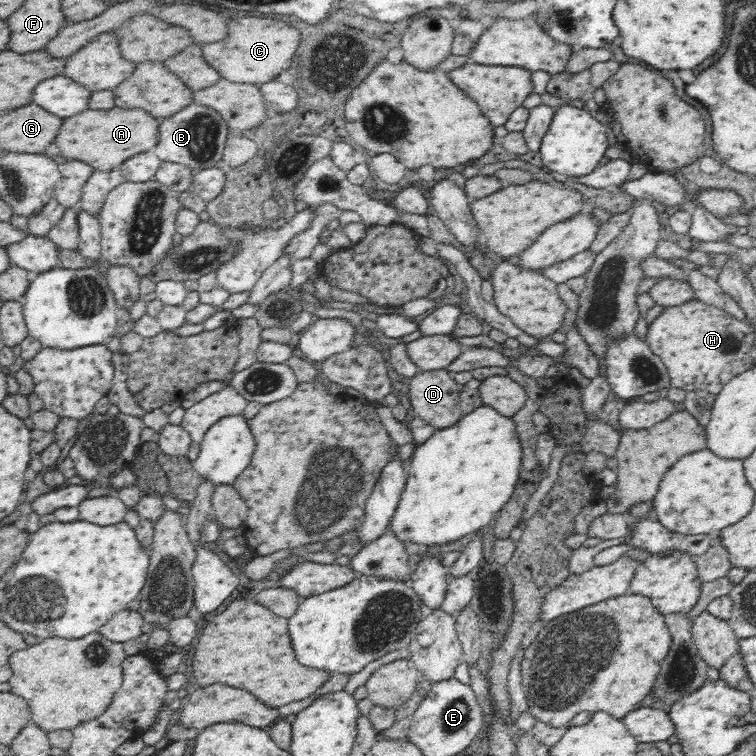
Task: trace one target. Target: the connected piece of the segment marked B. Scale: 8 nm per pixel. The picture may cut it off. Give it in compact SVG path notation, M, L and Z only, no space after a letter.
M192 104L174 114L174 116L161 119L160 140L153 149L161 161L180 163L195 171L206 170L216 166L217 162L223 160L223 150L229 135L228 123L219 112L208 106Z

